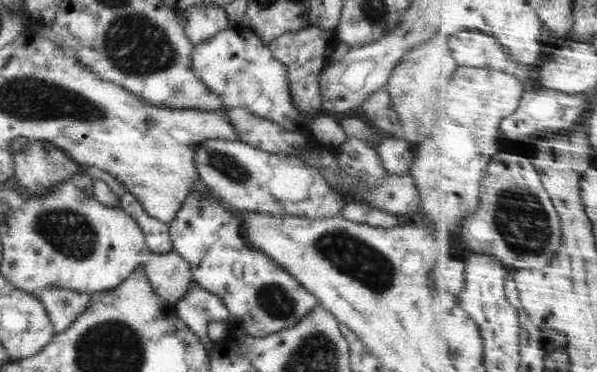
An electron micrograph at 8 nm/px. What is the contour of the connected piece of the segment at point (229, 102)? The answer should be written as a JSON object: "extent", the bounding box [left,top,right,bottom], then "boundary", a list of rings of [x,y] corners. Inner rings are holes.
{"extent":[192,24,314,138],"boundary":[[[243,24],[231,26],[214,34],[211,38],[194,45],[192,50],[192,63],[195,74],[203,84],[220,96],[225,108],[243,108],[260,118],[275,122],[278,126],[289,132],[299,132],[305,138],[310,138],[312,120],[314,117],[301,113],[291,99],[289,91],[289,79],[287,79],[287,67],[281,61],[271,55],[267,44],[257,34]]]}

